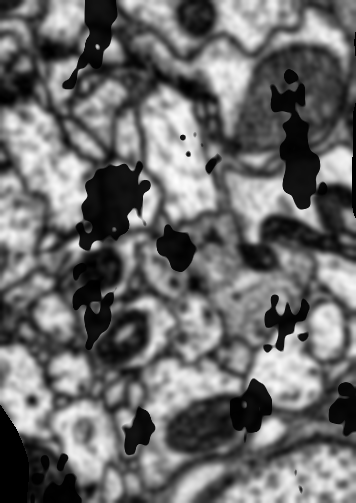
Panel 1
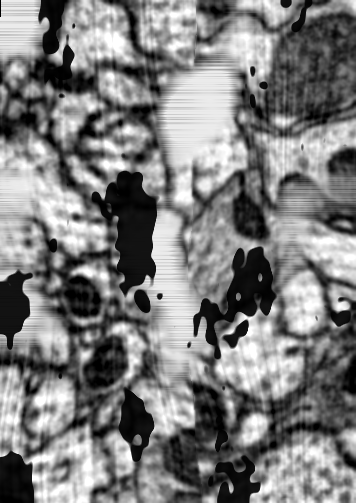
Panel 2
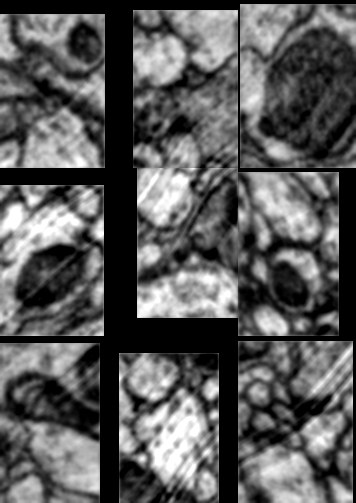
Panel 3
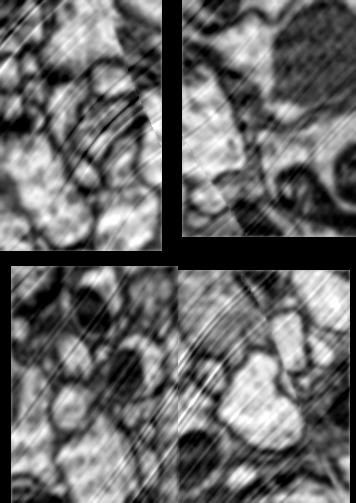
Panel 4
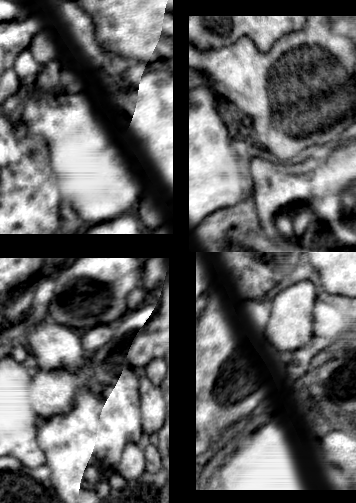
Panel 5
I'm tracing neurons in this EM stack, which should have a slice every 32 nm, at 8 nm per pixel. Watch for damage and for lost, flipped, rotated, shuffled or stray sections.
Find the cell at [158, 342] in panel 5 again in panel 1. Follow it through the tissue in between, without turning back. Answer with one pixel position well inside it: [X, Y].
[114, 395]

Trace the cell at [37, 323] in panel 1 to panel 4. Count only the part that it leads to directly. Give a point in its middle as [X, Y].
[76, 357]

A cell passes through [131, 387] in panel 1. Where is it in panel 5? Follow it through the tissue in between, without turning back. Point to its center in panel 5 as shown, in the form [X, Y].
[157, 370]

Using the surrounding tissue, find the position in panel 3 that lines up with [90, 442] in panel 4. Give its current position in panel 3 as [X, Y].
[168, 411]

